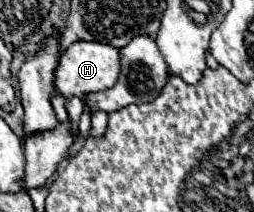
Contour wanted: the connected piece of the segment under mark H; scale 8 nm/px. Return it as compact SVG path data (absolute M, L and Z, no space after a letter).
M75 42L71 44L59 58L55 68L55 92L73 98L73 96L85 96L89 92L107 90L117 82L119 74L119 50L101 42Z

